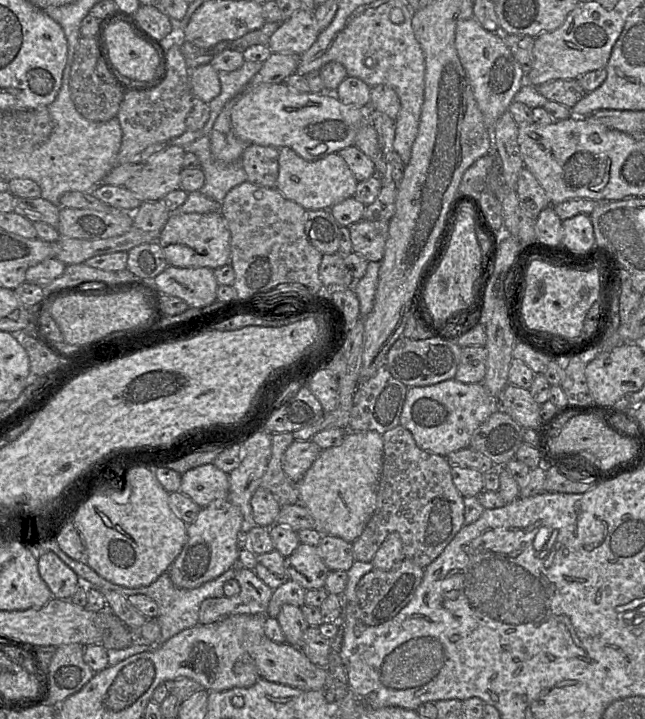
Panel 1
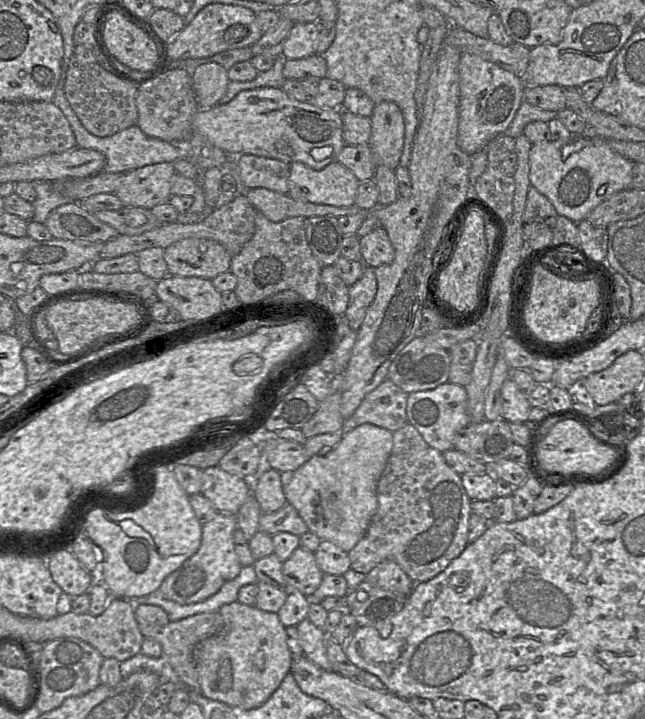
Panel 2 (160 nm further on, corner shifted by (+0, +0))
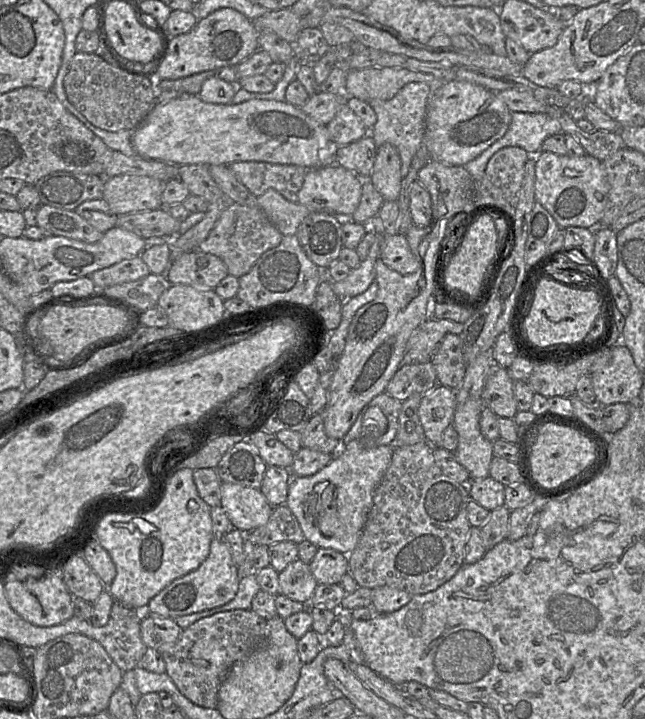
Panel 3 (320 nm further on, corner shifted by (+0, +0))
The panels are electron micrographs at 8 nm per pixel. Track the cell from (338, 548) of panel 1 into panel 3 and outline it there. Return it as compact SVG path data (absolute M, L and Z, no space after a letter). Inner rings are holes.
M318 548L309 565L316 581L321 584L340 584L349 571L348 557L333 548Z

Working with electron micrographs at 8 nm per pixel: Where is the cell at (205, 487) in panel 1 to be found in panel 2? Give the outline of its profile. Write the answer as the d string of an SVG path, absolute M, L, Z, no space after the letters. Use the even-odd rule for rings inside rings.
M217 466L203 469L202 492L219 512L236 515L252 494L250 481Z

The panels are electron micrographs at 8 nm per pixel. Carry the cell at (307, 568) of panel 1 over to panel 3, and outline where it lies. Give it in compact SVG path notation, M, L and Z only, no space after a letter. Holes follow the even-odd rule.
M298 558L289 563L278 577L281 594L303 604L310 603L318 582L313 576L309 563Z

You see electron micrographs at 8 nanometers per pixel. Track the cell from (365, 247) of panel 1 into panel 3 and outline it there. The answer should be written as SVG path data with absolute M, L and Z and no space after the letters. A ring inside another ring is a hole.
M403 234L381 236L380 259L402 275L411 274L418 268L418 262Z

